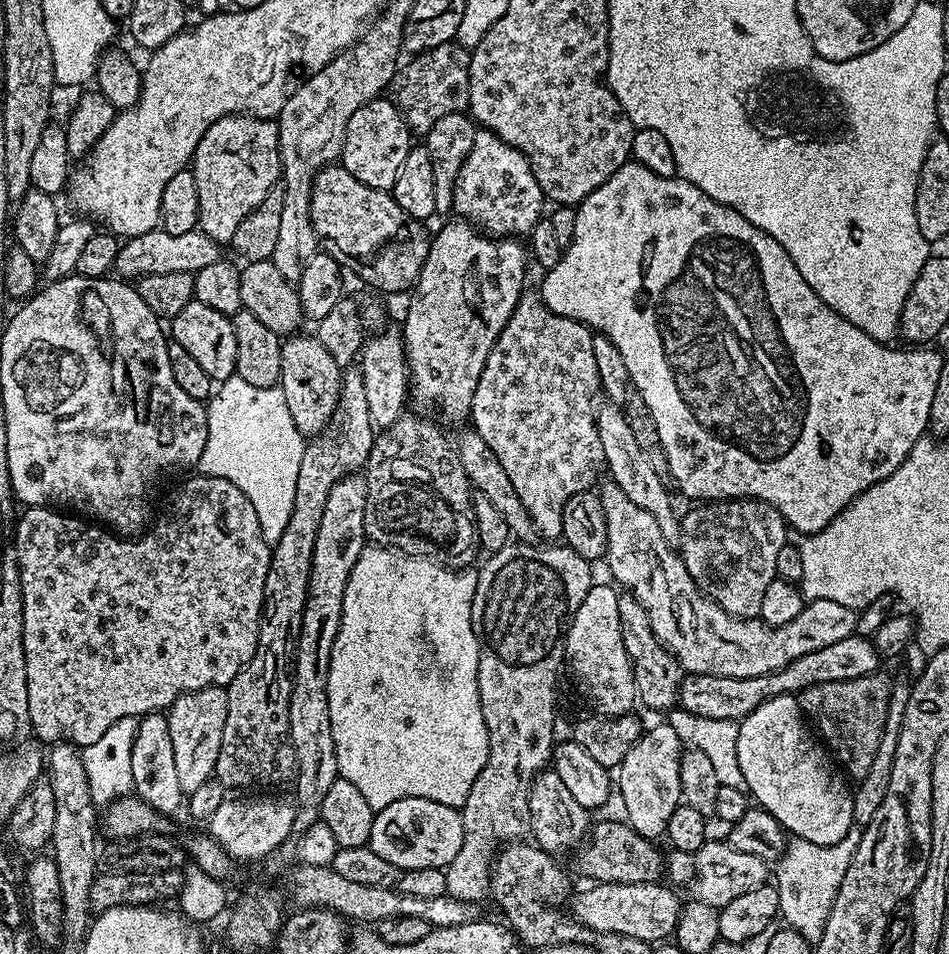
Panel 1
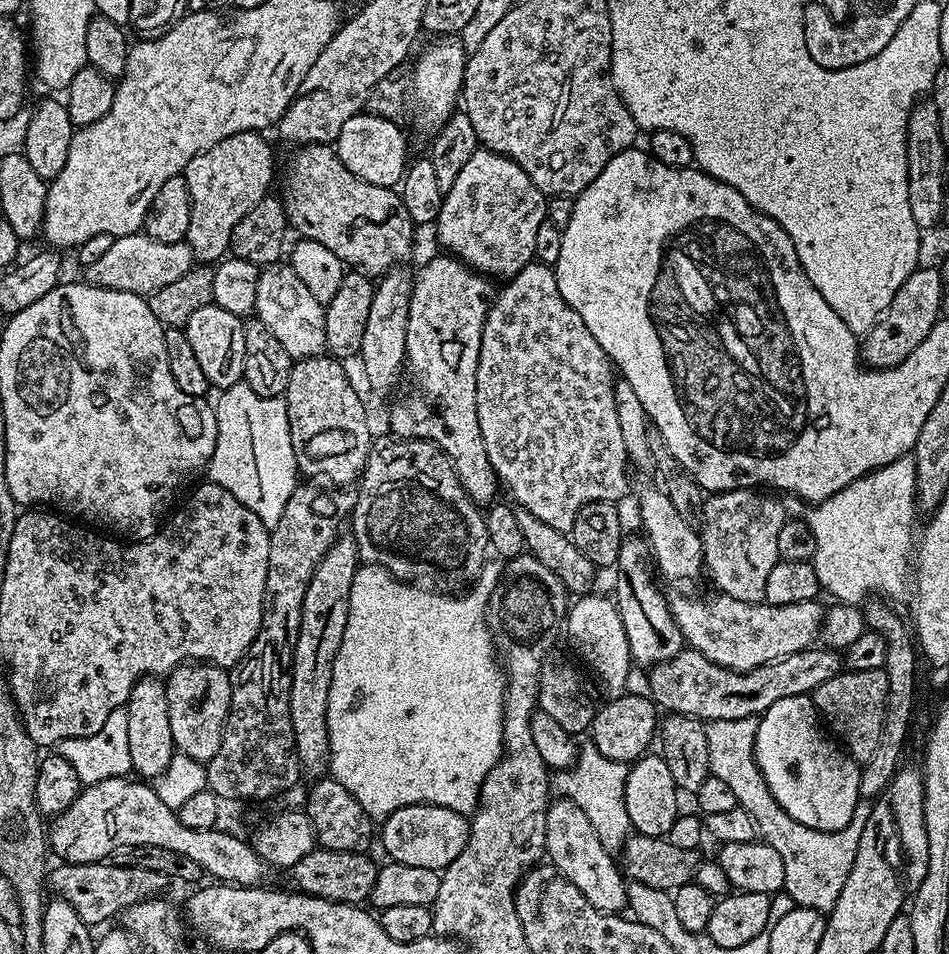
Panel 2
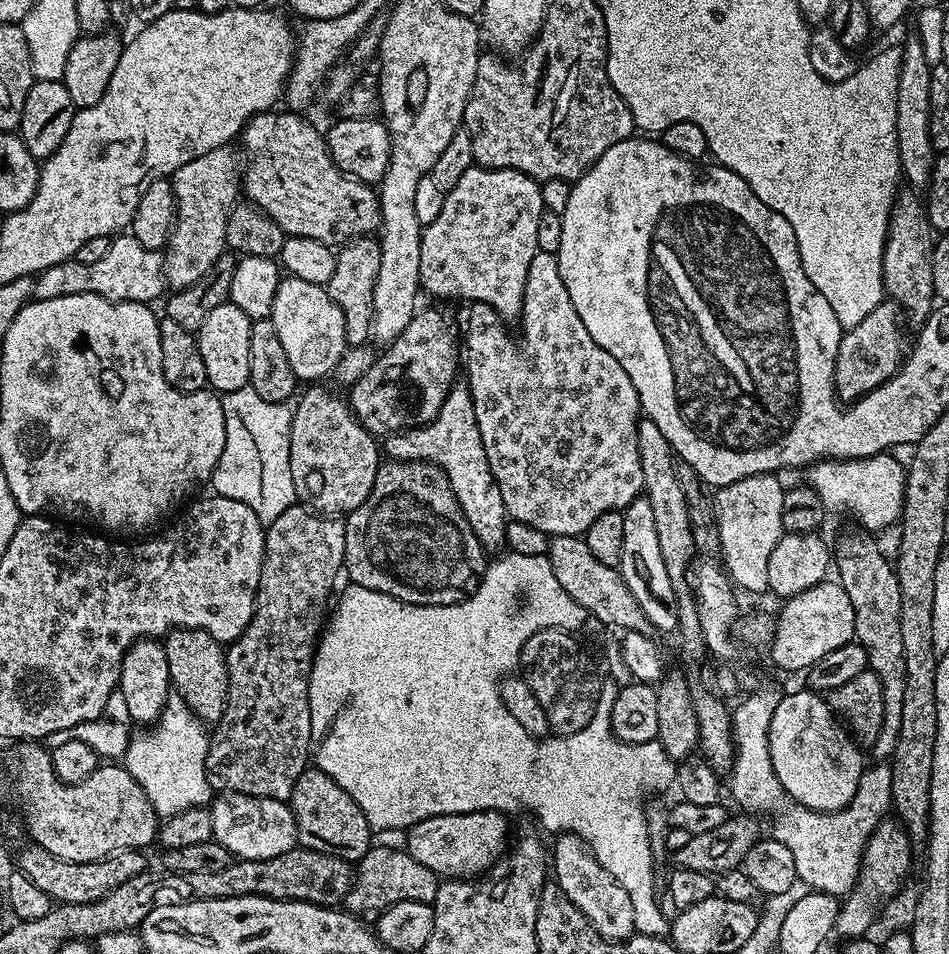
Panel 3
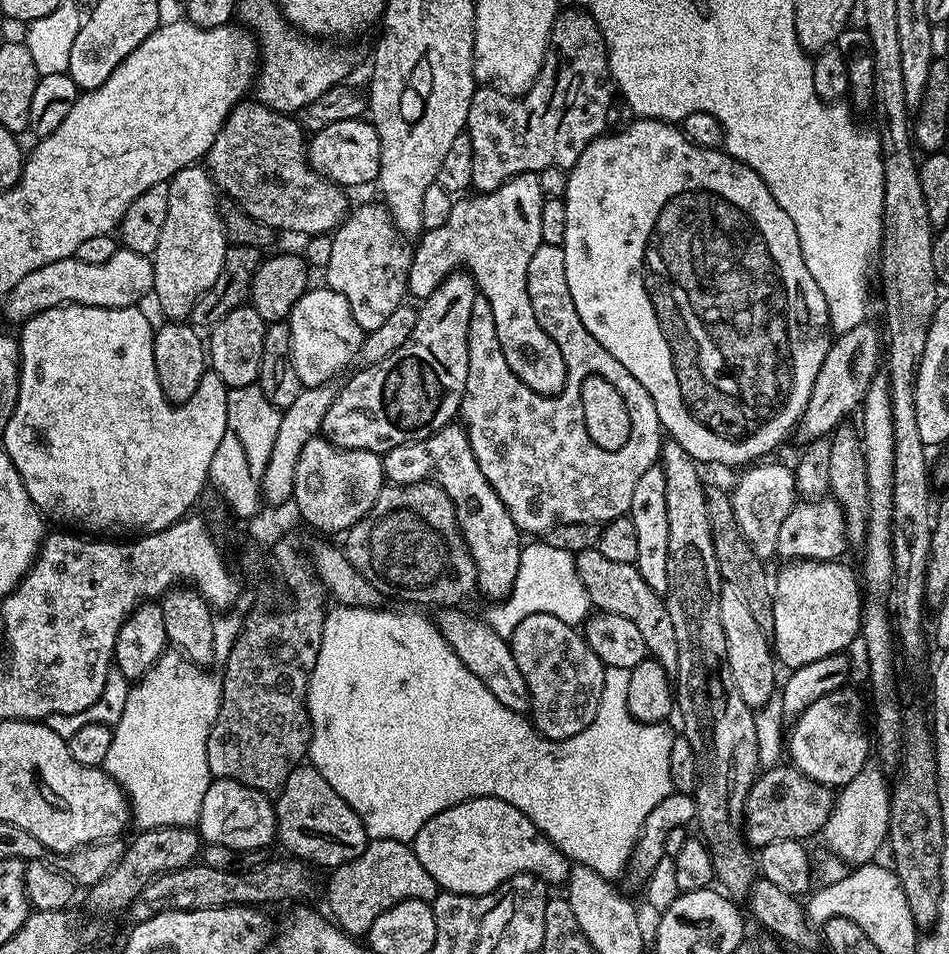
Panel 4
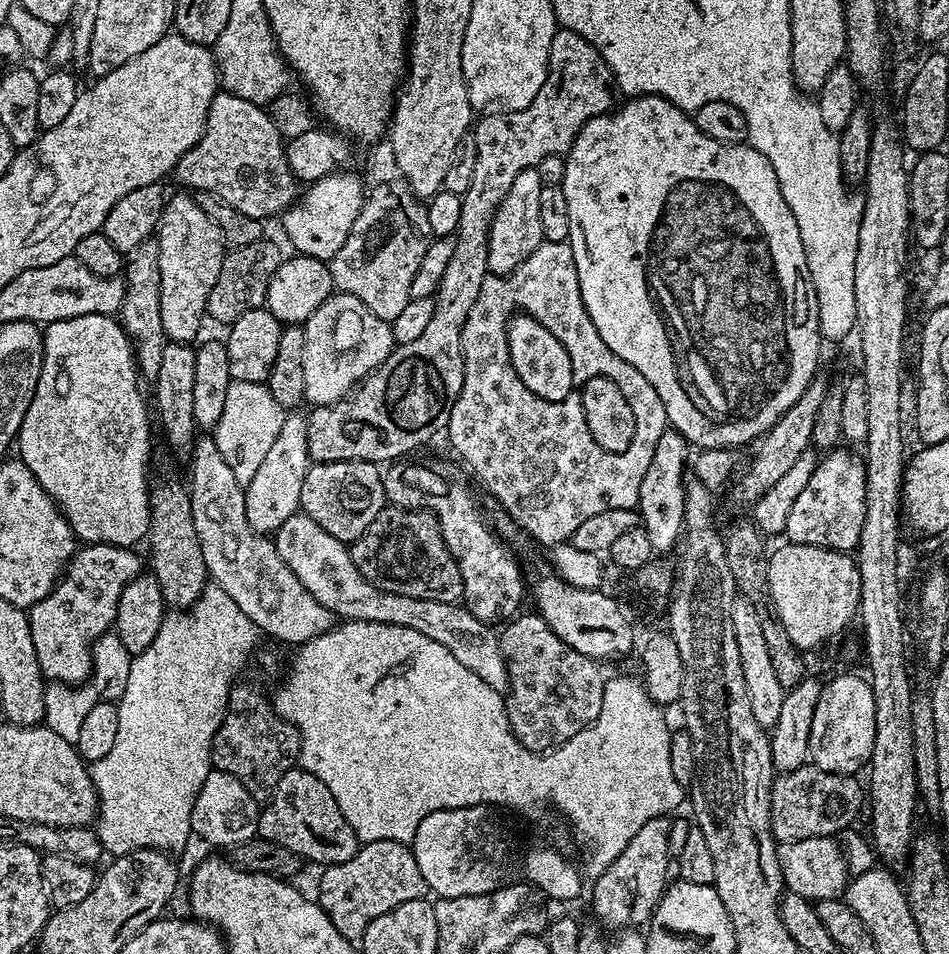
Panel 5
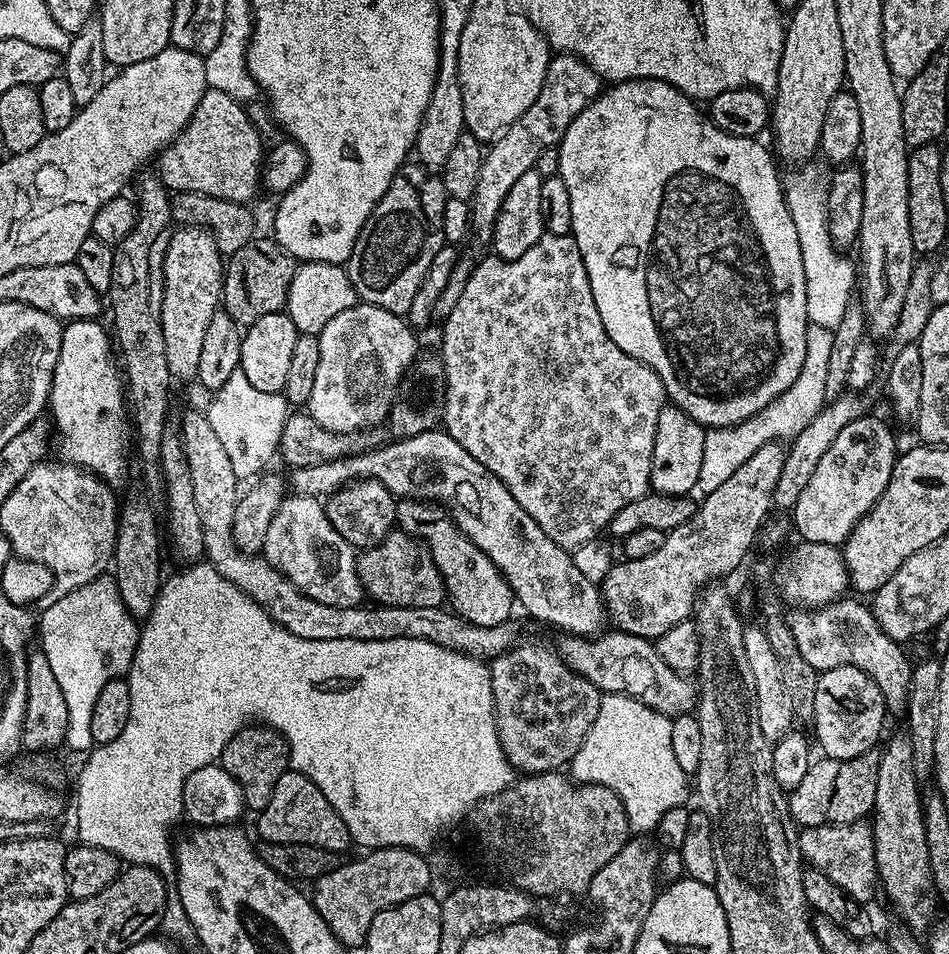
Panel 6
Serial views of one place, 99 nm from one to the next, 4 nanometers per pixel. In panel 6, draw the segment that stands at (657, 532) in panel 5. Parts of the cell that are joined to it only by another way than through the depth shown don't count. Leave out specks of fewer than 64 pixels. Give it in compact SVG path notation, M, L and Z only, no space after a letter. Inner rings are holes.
M668 402L665 403L664 408L658 414L658 426L654 434L654 454L652 455L652 465L650 466L650 488L653 492L661 492L666 496L686 496L693 490L692 487L697 487L700 484L700 471L702 470L702 450L706 446L706 438L704 437L706 429L704 425L694 422L694 418L690 418L690 414L686 414L678 405Z

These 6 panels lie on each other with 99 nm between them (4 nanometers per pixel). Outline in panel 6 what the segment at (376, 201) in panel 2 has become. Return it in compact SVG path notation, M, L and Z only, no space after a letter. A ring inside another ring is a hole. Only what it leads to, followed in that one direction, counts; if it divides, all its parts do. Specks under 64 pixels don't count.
M208 88L204 91L190 122L177 134L171 144L159 153L160 172L158 178L164 187L173 193L197 192L214 198L229 200L235 204L248 204L262 188L262 169L266 155L266 144L260 141L260 132L248 117L247 107L221 90Z

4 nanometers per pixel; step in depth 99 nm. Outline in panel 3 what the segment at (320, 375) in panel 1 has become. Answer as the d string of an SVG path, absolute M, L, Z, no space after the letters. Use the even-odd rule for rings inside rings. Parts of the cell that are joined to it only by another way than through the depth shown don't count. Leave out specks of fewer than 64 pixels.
M308 386L299 393L292 413L290 438L290 478L294 478L296 500L303 507L333 518L343 517L352 512L366 498L376 481L376 475L382 463L382 452L378 447L377 437L366 431L359 420L352 414L351 403L340 396L335 396L324 386Z

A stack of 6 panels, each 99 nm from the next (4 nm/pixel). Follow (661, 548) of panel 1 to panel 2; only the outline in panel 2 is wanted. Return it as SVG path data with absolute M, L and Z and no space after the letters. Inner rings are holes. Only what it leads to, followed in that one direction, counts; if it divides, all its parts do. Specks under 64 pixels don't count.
M716 594L713 600L673 595L670 607L687 647L710 658L710 662L718 666L745 672L801 652L803 648L813 647L825 622L826 608L820 603L819 599L815 599L793 604L751 604L723 594Z

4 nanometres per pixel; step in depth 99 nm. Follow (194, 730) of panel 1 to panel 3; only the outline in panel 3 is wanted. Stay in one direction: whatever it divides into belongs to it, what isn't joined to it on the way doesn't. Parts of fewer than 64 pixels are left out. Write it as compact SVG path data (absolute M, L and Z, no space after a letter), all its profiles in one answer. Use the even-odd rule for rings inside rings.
M177 628L163 641L174 692L200 721L215 725L228 705L228 658L225 645L200 628Z

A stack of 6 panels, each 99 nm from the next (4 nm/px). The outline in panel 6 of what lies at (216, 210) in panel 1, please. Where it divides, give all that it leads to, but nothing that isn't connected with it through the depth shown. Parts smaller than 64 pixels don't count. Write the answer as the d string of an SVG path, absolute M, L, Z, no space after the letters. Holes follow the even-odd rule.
M180 226L173 231L166 250L162 298L162 338L166 341L166 362L173 381L196 380L210 318L221 307L225 265L225 257L207 228Z

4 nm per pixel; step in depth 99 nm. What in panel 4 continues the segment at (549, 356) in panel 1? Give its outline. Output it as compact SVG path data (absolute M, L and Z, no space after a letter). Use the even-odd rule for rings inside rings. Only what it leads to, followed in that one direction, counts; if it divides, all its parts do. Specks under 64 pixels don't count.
M541 243L540 248L534 250L528 271L528 293L530 302L534 302L534 314L542 330L550 334L562 352L566 364L563 390L555 396L538 394L530 390L526 382L519 380L510 366L506 366L506 354L502 354L502 346L498 342L490 302L485 296L477 295L474 311L470 314L468 373L464 401L460 404L458 416L468 435L470 450L474 450L474 458L478 458L482 474L486 474L486 482L494 486L494 494L502 498L502 506L506 506L521 533L543 534L559 524L603 525L609 520L628 515L630 502L634 502L634 486L638 486L638 478L642 478L642 474L646 474L646 470L653 468L659 461L662 429L658 410L654 410L654 402L642 382L638 382L638 378L634 378L634 374L630 374L630 370L626 370L626 366L622 366L622 362L618 362L610 350L602 347L598 338L586 330L586 326L582 326L582 318L578 318L578 310L574 310L574 298L570 298L570 286L566 286L563 247ZM590 378L606 382L624 404L624 412L616 412L618 418L602 420L602 406L596 410L596 428L592 428L592 434L598 434L598 440L588 430L586 402L582 402L584 384Z

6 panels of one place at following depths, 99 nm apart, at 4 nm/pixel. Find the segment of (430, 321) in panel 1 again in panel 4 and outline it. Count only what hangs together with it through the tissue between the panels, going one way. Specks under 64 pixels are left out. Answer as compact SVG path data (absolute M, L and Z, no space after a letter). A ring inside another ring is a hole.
M459 423L447 424L430 438L422 438L418 442L410 442L406 446L394 446L394 450L383 453L384 478L388 484L422 484L431 482L436 484L454 502L456 521L460 527L462 538L470 550L470 558L474 558L476 567L476 587L479 595L484 595L488 602L505 600L514 586L514 578L518 578L520 565L520 550L522 547L522 533L517 528L514 518L502 506L502 498L494 494L494 486L486 482L486 474L478 466L478 458L474 458L474 450L470 450L470 442L466 430Z

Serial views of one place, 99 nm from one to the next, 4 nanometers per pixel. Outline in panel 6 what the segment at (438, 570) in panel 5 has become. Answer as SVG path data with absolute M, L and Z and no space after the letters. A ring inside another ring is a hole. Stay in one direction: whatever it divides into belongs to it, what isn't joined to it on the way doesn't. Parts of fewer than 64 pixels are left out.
M393 530L381 544L365 548L356 557L356 572L365 593L378 604L439 608L445 603L444 579L440 577L428 547L407 532Z

